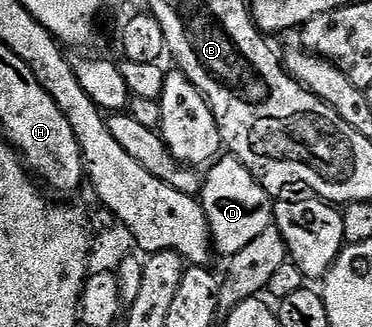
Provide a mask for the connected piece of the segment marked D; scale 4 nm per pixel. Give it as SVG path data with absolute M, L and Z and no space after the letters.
M230 156L223 157L210 163L211 171L208 172L207 178L205 174L202 179L197 199L207 217L214 249L219 254L230 256L241 252L241 248L245 248L245 244L249 244L249 240L253 240L261 232L272 229L273 198L247 171L246 166L242 166Z

